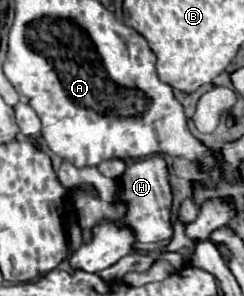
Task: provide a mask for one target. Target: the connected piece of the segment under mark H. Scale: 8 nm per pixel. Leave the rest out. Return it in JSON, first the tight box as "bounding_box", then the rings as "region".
{"bounding_box":[117,154,173,244],"region":[[[155,154],[133,160],[133,164],[127,166],[127,170],[123,172],[119,184],[121,184],[119,200],[125,202],[125,216],[117,224],[131,228],[137,244],[153,244],[153,242],[169,240],[173,236],[173,226],[171,226],[173,190],[169,184],[169,170],[165,158],[161,154]]]}

